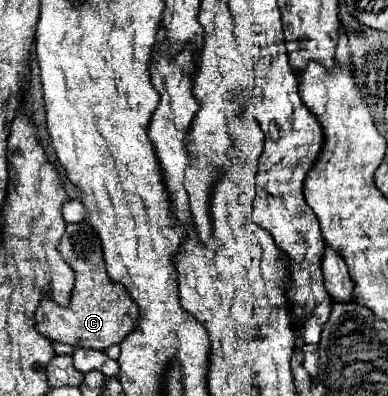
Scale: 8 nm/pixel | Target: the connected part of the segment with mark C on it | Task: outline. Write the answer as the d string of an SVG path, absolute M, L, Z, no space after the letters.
M85 221L67 225L59 251L75 271L75 287L67 305L71 313L63 313L61 305L39 305L35 311L35 329L47 339L61 341L71 347L105 351L109 345L121 343L137 327L139 307L131 299L129 291L125 291L125 285L107 275L97 233Z

